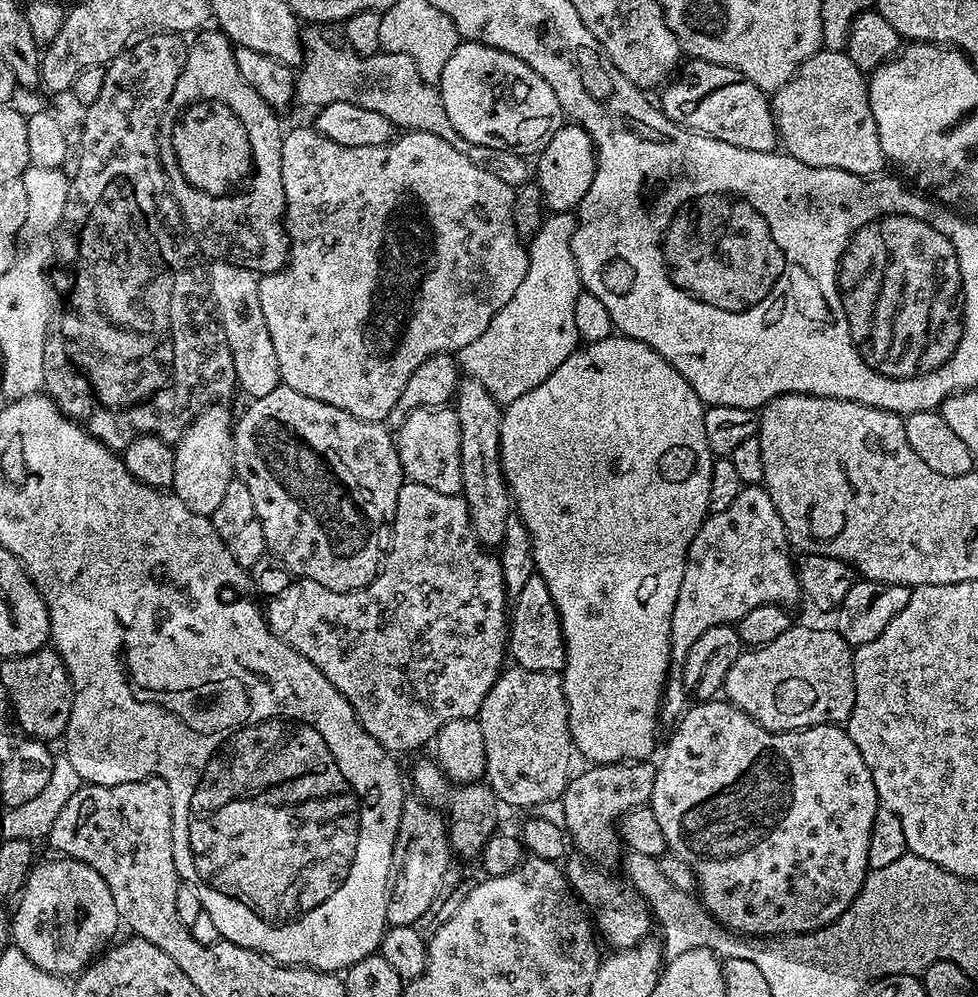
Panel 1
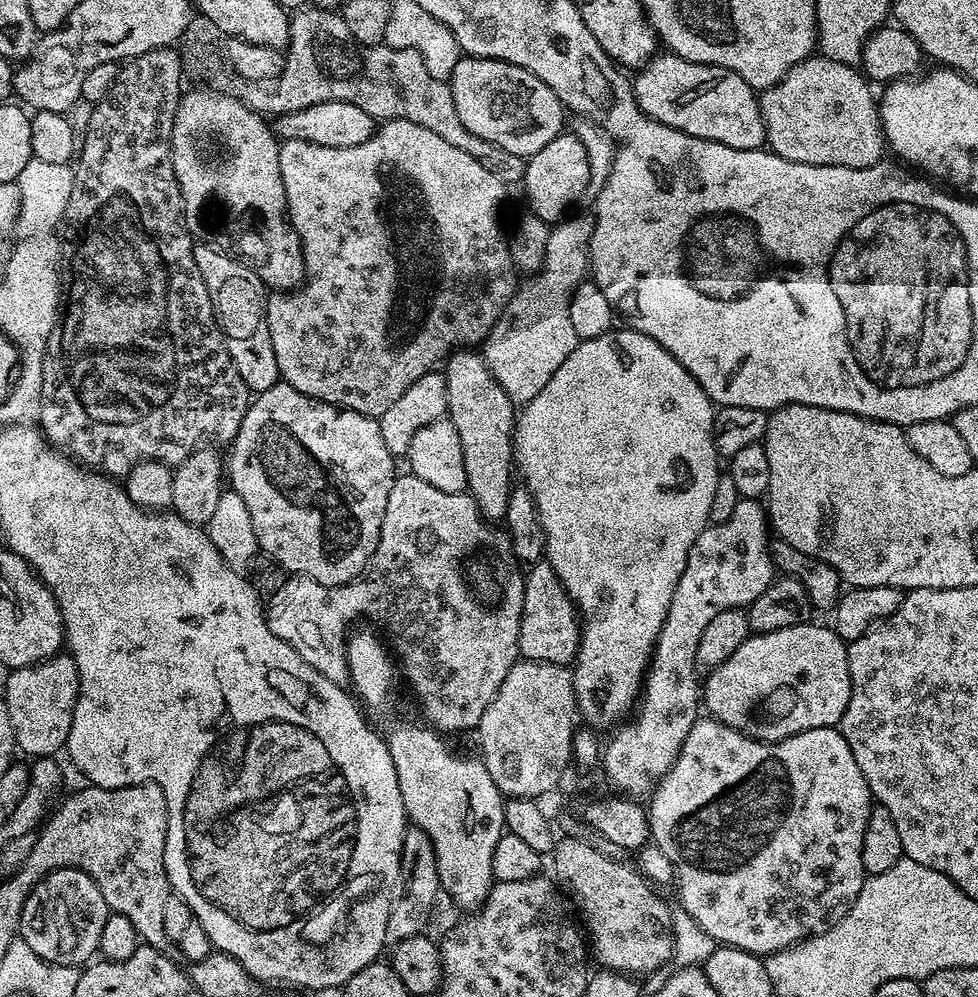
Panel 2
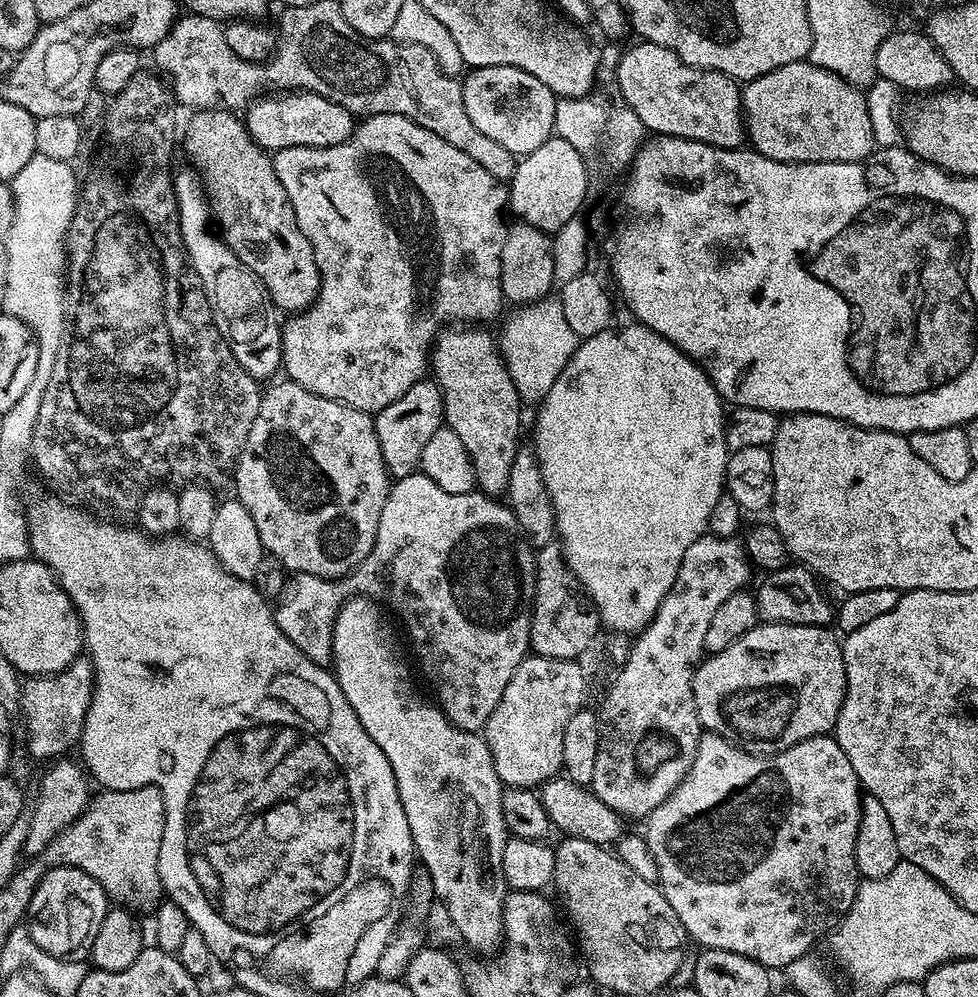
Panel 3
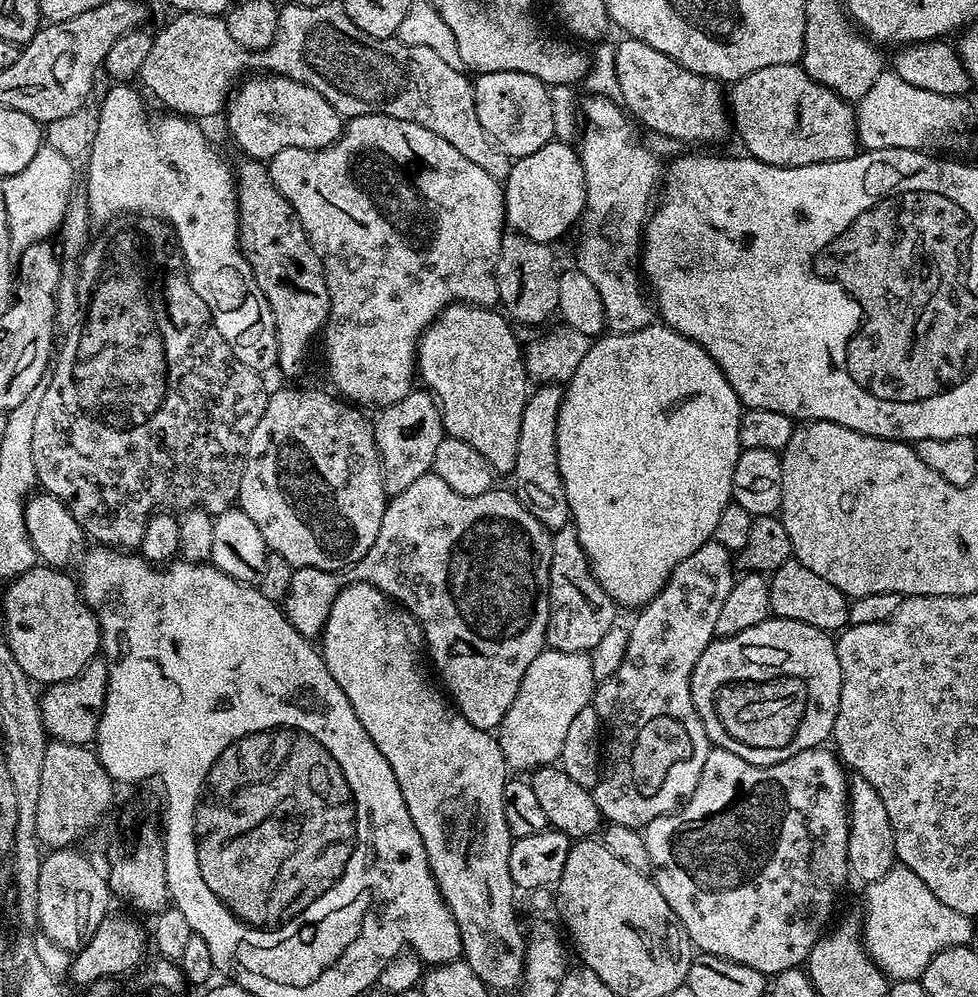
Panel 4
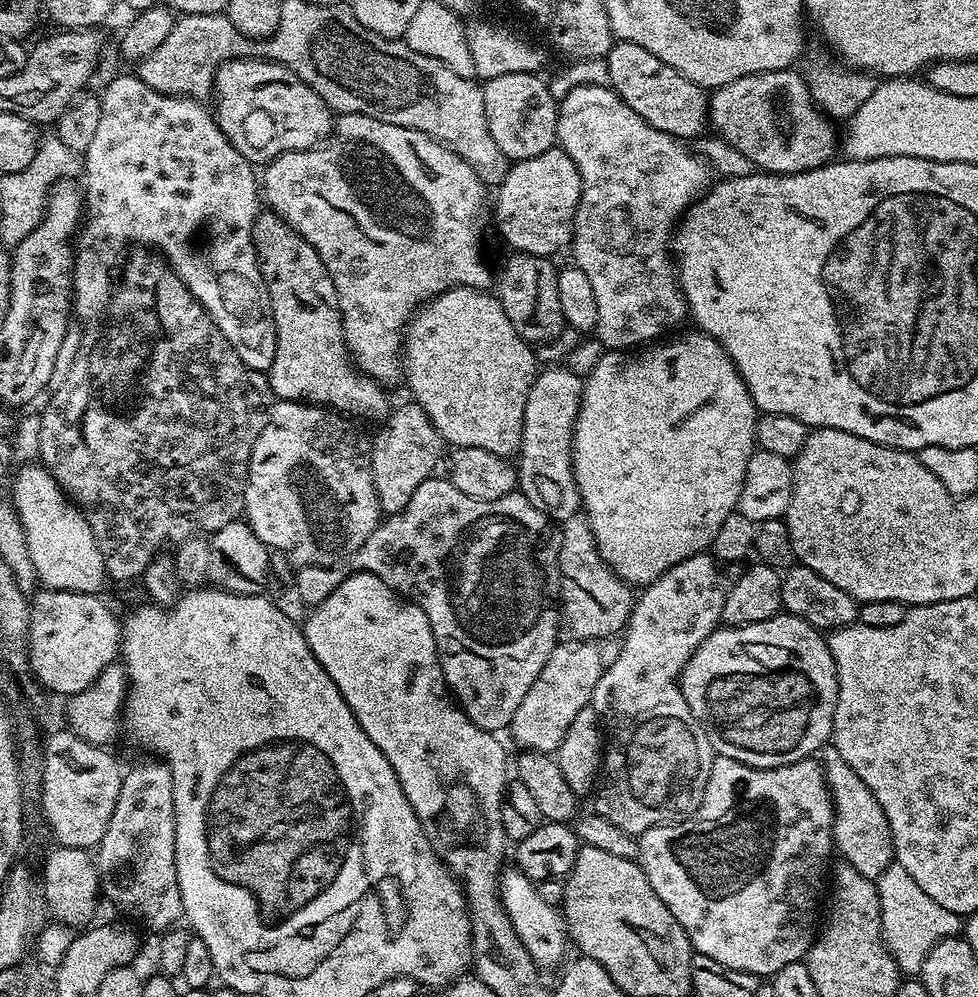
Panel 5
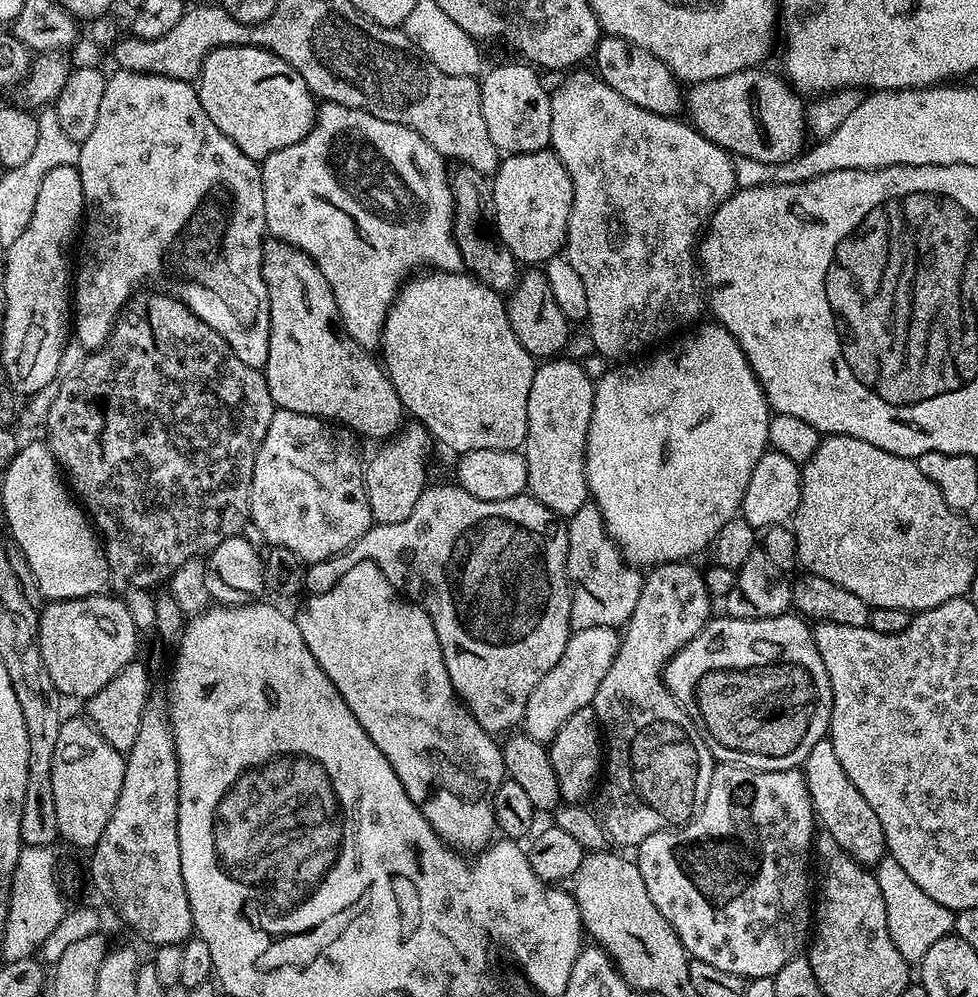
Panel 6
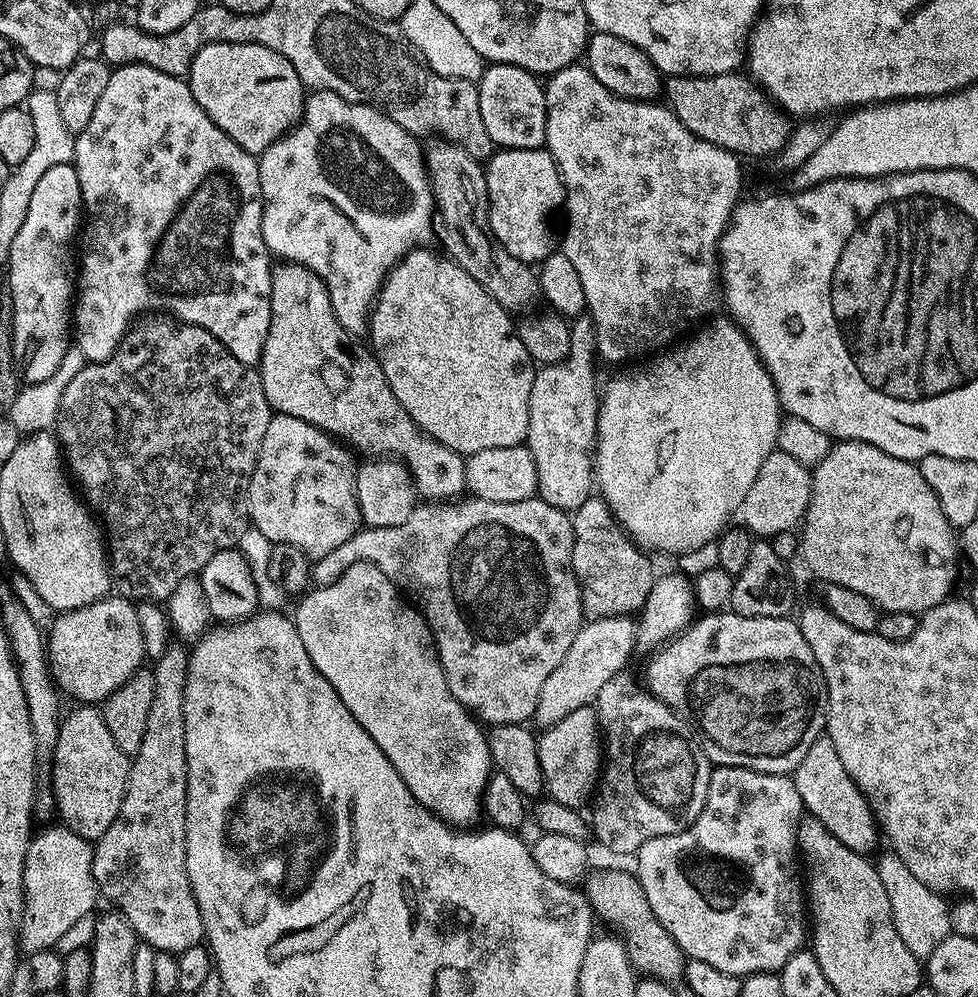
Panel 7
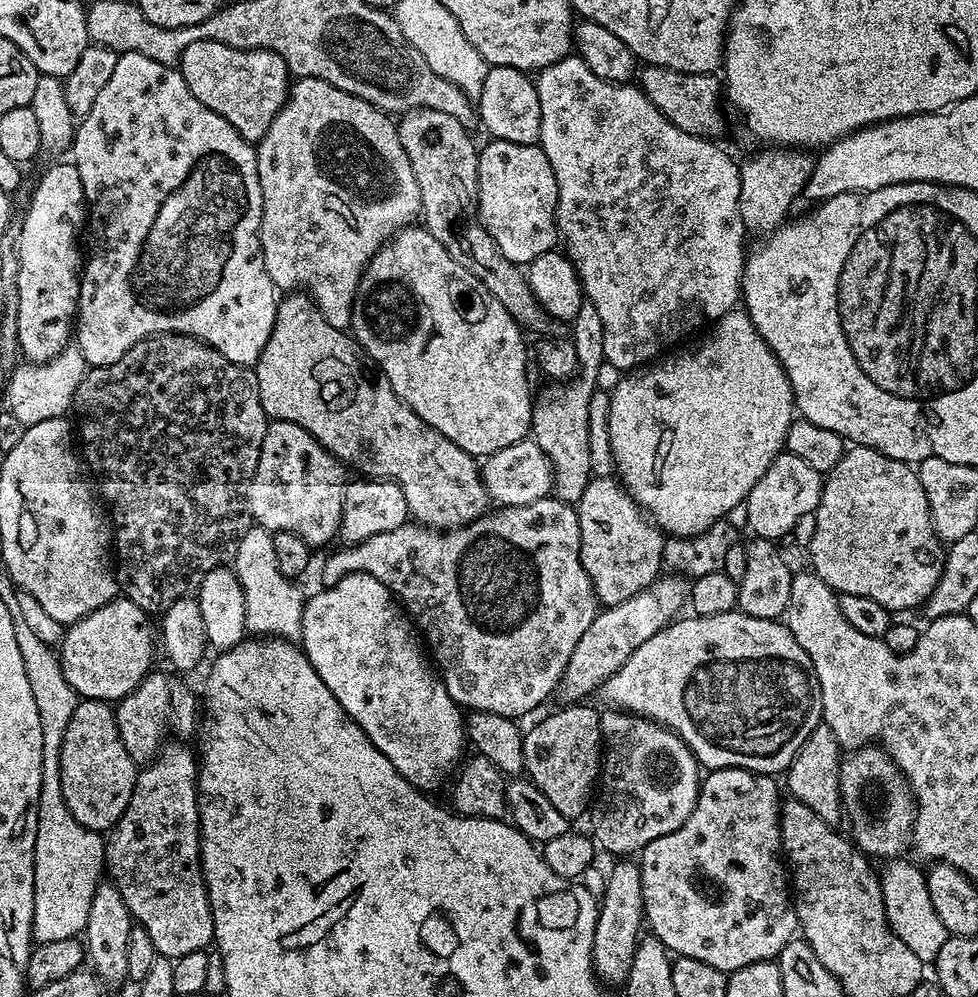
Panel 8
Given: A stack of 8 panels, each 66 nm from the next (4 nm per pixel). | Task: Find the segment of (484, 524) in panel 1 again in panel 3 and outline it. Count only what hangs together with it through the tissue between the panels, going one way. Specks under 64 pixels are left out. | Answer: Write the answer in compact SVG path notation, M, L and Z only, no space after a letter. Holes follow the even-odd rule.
M452 326L436 337L430 353L430 372L444 395L447 427L462 438L476 471L479 491L503 497L508 491L510 466L514 466L520 444L522 401L504 363L497 337L484 326Z

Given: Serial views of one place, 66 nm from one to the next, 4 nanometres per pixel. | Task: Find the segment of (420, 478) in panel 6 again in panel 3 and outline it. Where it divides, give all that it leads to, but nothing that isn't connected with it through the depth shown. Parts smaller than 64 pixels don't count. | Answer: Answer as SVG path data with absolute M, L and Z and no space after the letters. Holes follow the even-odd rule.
M435 379L419 380L398 402L390 402L386 410L375 413L378 446L382 446L382 458L388 468L389 477L409 476L420 467L422 450L426 450L426 442L434 438L434 434L445 423L444 395Z

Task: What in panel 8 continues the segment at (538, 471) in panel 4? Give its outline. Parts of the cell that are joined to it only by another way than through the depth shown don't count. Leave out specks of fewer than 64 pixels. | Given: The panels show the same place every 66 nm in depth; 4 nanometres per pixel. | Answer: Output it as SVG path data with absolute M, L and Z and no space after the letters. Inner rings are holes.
M593 304L578 306L578 314L570 322L570 339L578 356L576 375L570 380L552 382L538 392L532 406L531 439L546 454L552 467L552 492L555 499L575 505L582 498L592 472L592 440L588 437L588 419L592 416L592 395L596 392L596 379L600 367L605 367L602 318ZM541 396L541 397L540 397Z

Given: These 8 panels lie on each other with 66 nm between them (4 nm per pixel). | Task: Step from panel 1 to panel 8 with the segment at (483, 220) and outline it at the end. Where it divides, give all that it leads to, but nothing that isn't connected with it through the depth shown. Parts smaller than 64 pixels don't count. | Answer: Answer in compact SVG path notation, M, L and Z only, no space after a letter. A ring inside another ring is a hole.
M299 77L289 87L288 101L280 108L279 114L270 122L266 134L255 145L256 165L258 166L258 182L262 186L262 206L264 207L264 221L260 223L260 249L266 266L266 274L270 274L277 289L292 290L295 284L301 284L312 297L316 308L330 322L330 326L347 329L352 323L352 301L358 293L356 287L364 267L372 261L376 251L385 239L391 237L401 226L408 226L412 220L421 215L420 194L418 192L418 178L414 178L414 170L406 158L406 150L402 150L400 136L396 133L396 124L389 113L381 108L375 108L370 102L358 98L354 94L346 94L346 90L338 90L338 86L330 86L330 82L322 82L322 78Z

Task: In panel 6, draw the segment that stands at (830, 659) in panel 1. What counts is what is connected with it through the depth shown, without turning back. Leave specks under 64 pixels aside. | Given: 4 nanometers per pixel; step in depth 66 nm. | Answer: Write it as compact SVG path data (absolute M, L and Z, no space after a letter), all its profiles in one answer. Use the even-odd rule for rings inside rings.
M727 614L717 615L709 620L707 626L689 644L682 646L678 654L674 654L674 658L664 668L664 685L668 688L670 695L684 707L688 717L696 723L713 757L726 764L753 768L755 772L790 772L799 769L810 754L810 750L814 750L817 742L825 739L830 732L832 722L830 674L826 674L826 662L822 662L822 654L818 654L818 646L812 637L812 628L796 614L785 614L761 620L743 620Z

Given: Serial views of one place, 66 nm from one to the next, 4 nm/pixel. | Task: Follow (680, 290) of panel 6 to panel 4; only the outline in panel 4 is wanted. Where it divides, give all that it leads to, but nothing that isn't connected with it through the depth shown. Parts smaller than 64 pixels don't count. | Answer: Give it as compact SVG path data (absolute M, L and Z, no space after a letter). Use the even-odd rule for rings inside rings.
M592 94L585 104L583 101L582 131L578 136L578 151L586 182L586 202L584 213L578 221L580 241L576 244L574 264L582 274L586 274L586 278L590 278L590 282L594 282L595 288L598 289L604 307L604 323L612 332L642 330L654 320L654 308L646 295L646 284L638 265L644 226L653 211L654 197L662 184L662 160L647 149L641 133L636 133L635 127L637 128L637 125L630 119L629 113L615 99L607 95Z

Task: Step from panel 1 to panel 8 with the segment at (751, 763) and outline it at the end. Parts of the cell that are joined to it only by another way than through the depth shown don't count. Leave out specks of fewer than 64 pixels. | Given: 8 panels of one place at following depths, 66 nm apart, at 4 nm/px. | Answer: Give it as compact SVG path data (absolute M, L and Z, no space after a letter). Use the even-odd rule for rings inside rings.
M714 768L700 781L700 793L696 799L690 818L678 830L666 834L662 838L654 838L644 847L639 857L640 877L642 878L642 898L644 899L644 920L650 927L651 935L657 936L668 947L669 953L686 958L698 958L698 962L706 962L706 966L714 966L726 974L737 972L742 966L750 966L763 960L775 961L781 950L790 941L797 939L798 925L793 897L790 895L790 880L786 875L786 864L781 856L780 847L780 805L782 795L776 789L771 775L759 772L748 772L744 768Z

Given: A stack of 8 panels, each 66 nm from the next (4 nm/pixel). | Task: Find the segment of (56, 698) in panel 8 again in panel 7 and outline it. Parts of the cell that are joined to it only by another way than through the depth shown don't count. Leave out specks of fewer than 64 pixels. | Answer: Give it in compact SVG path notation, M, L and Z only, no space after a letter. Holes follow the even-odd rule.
M56 822L56 825L53 826L53 828L46 828L50 826L44 826L41 828L44 828L35 833L35 836L33 837L33 840L28 843L28 849L26 850L26 862L24 863L24 913L22 914L22 918L20 919L20 930L18 933L18 948L21 953L27 954L29 952L46 952L52 949L55 949L56 944L59 942L59 940L62 938L62 934L66 934L66 930L70 930L70 926L74 926L74 922L78 922L78 918L86 918L87 916L92 916L94 910L92 910L92 907L95 906L96 900L98 901L98 893L96 891L96 883L94 882L94 862L92 861L92 849L93 845L89 843L89 841L84 840L79 836L78 834L74 834L74 830L70 830L69 828L64 827L63 823Z

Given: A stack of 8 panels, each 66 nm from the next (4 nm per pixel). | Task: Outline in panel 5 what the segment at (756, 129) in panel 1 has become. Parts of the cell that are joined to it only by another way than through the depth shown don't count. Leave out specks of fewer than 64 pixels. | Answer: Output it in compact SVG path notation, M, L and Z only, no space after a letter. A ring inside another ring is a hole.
M616 40L608 51L609 80L613 92L617 92L650 126L662 130L685 142L691 141L705 131L708 124L708 96L705 89L698 87L690 78L683 76L674 66L666 66L662 58L654 58L650 50L642 50L634 42Z

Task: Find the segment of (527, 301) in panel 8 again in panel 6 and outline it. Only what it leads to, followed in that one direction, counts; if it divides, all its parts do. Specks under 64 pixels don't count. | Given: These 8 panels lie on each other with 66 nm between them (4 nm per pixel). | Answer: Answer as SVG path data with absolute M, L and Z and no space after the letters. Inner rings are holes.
M460 170L451 177L452 202L454 215L452 218L452 234L456 237L456 245L464 259L464 268L487 288L507 294L516 287L518 279L518 261L510 254L510 250L484 225L480 217L480 188L476 185L477 173L471 170Z

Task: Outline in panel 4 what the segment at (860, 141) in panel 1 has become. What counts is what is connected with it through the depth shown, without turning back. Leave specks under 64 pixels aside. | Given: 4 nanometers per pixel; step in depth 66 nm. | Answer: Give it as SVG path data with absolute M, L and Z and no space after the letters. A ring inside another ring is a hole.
M799 63L782 66L762 66L730 88L730 124L744 143L743 151L756 160L770 166L810 166L823 160L848 160L856 155L856 110L849 101L843 100L837 92L812 80L810 74Z

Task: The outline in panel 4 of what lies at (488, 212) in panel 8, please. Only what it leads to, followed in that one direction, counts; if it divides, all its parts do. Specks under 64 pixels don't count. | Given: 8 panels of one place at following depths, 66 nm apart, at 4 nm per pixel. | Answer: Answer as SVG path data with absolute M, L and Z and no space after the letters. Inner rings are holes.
M557 138L542 146L542 150L534 150L534 154L519 157L502 187L507 227L526 238L534 238L534 242L555 245L559 236L566 235L571 228L573 231L584 213L586 182L579 151Z

